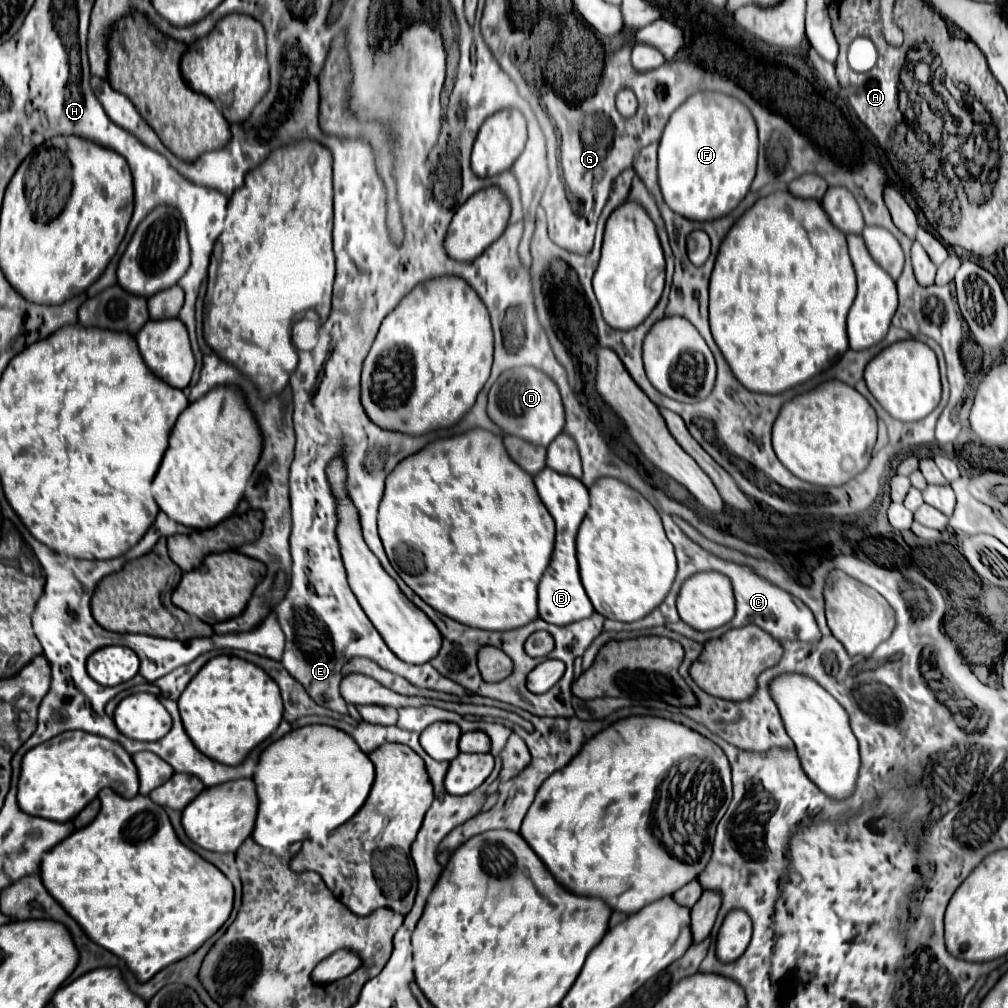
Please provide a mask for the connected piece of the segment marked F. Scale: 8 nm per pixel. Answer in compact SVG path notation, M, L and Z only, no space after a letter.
M699 91L691 95L665 125L659 145L659 185L665 203L693 221L711 221L733 211L747 195L757 167L757 127L751 111L735 97L717 91Z

